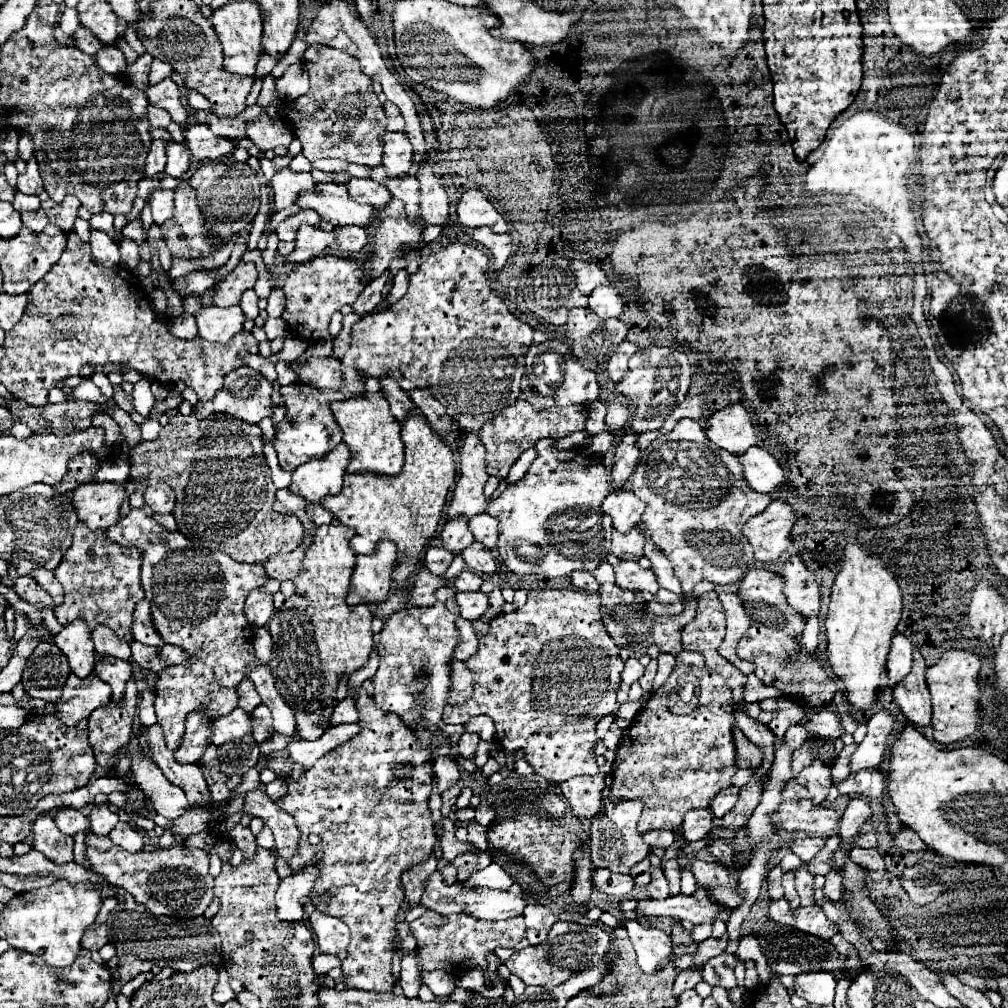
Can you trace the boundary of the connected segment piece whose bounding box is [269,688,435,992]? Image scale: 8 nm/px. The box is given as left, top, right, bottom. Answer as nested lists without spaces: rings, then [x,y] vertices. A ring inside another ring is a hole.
[[[357,688],[353,698],[359,712],[357,722],[361,726],[357,736],[321,756],[311,768],[293,764],[287,750],[275,750],[269,754],[269,768],[287,782],[287,794],[277,800],[277,808],[291,814],[301,832],[297,852],[289,860],[291,870],[299,872],[307,864],[317,864],[321,874],[311,890],[311,904],[319,912],[343,920],[351,930],[351,944],[347,948],[349,956],[343,960],[347,986],[369,992],[391,992],[395,986],[391,976],[391,942],[395,936],[395,914],[403,902],[401,874],[411,866],[425,862],[435,846],[433,822],[427,804],[433,776],[431,752],[421,748],[413,730],[397,714],[377,708],[363,688]],[[309,834],[319,836],[317,846],[307,840]],[[323,894],[329,898],[323,900]]]

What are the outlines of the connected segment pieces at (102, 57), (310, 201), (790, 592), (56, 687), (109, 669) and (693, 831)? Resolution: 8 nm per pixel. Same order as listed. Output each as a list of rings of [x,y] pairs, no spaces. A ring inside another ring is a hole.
[[[101,48],[93,58],[95,58],[95,64],[107,74],[121,74],[127,68],[125,56],[119,48]]]
[[[317,182],[313,190],[303,190],[297,200],[297,206],[315,210],[325,222],[331,222],[333,226],[363,226],[367,228],[371,224],[371,206],[355,204],[347,196],[347,190],[343,184],[335,182]]]
[[[793,556],[785,562],[783,568],[785,578],[785,598],[791,608],[803,608],[803,610],[817,610],[821,608],[821,596],[819,596],[819,584],[815,582],[815,576],[811,570],[807,570],[799,556]]]
[[[41,642],[29,656],[29,668],[23,670],[21,684],[31,698],[55,704],[61,698],[67,676],[71,674],[67,658],[55,644]]]
[[[103,656],[95,666],[95,674],[111,686],[111,700],[119,704],[125,696],[125,684],[131,678],[131,662],[113,656]]]
[[[691,810],[683,818],[683,836],[687,842],[695,842],[701,838],[707,838],[707,834],[713,828],[711,810]]]

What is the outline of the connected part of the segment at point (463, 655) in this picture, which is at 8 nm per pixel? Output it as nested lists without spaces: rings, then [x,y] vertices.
[[[457,618],[457,628],[459,628],[459,640],[457,640],[457,646],[453,650],[453,658],[467,660],[467,656],[477,652],[479,640],[475,640],[475,628],[469,620]]]

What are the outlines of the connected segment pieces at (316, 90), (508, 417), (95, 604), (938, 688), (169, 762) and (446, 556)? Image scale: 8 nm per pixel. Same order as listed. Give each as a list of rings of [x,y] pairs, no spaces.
[[[339,50],[329,58],[307,62],[305,66],[311,78],[311,90],[309,94],[284,105],[284,109],[286,113],[301,114],[301,126],[295,126],[293,134],[301,140],[303,156],[307,160],[341,158],[349,163],[375,168],[381,164],[383,146],[379,144],[379,136],[387,126],[387,118],[377,94],[371,90],[371,78],[359,70],[359,62],[353,56],[341,56],[341,64]]]
[[[517,400],[513,406],[505,408],[499,412],[493,420],[485,422],[483,428],[477,432],[479,440],[485,446],[485,462],[487,462],[487,472],[497,478],[505,478],[509,474],[509,468],[513,462],[537,440],[541,438],[563,438],[571,432],[585,430],[585,420],[587,420],[587,408],[579,406],[567,406],[567,408],[547,408],[543,412],[531,410],[531,406],[525,400]]]
[[[77,524],[71,534],[71,548],[65,552],[61,564],[53,570],[53,576],[61,582],[65,590],[65,602],[55,606],[55,618],[67,626],[73,620],[85,620],[89,632],[93,632],[99,624],[111,628],[121,640],[131,642],[131,616],[133,608],[139,600],[143,600],[141,586],[141,556],[137,548],[119,546],[107,538],[105,530],[91,532]]]
[[[947,650],[935,666],[927,668],[925,678],[933,698],[933,736],[941,744],[959,742],[979,728],[979,668],[981,660],[967,650]]]
[[[159,724],[145,728],[145,734],[149,736],[153,760],[167,776],[167,780],[179,786],[187,794],[187,800],[191,806],[207,806],[211,802],[211,792],[207,788],[207,782],[201,770],[195,764],[179,764],[173,760],[175,752],[165,746],[163,730]]]
[[[433,546],[427,548],[423,560],[425,568],[435,576],[443,576],[445,570],[451,566],[451,562],[453,562],[453,552],[447,552],[445,548],[433,548]]]

